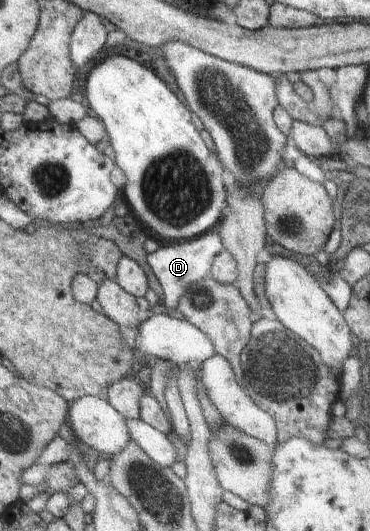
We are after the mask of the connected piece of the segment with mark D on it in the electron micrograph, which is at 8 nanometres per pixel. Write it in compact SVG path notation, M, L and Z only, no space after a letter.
M218 230L206 232L191 241L184 240L176 245L166 245L157 252L148 254L149 264L153 267L156 277L160 280L164 290L165 307L168 312L178 309L180 299L189 290L189 287L200 283L211 275L214 260L219 253L225 250L224 242Z

